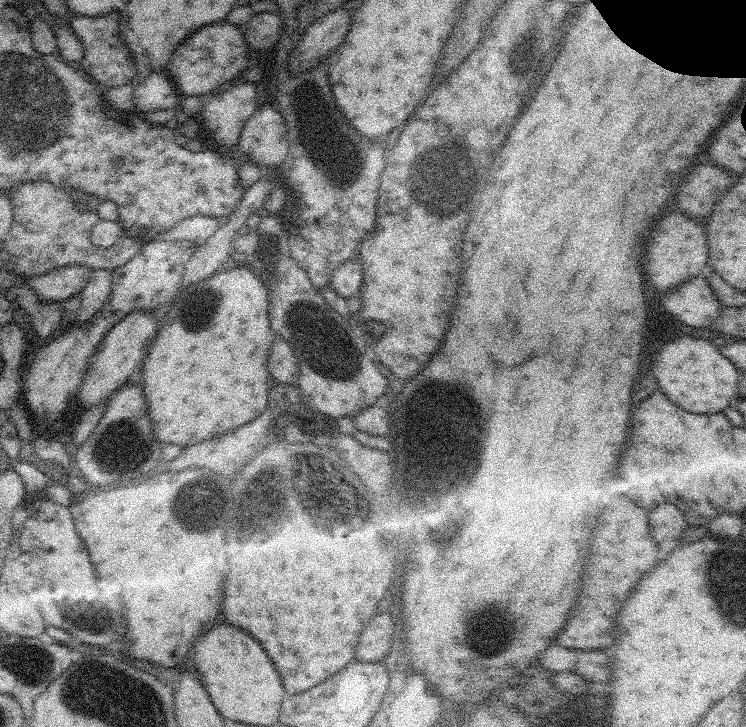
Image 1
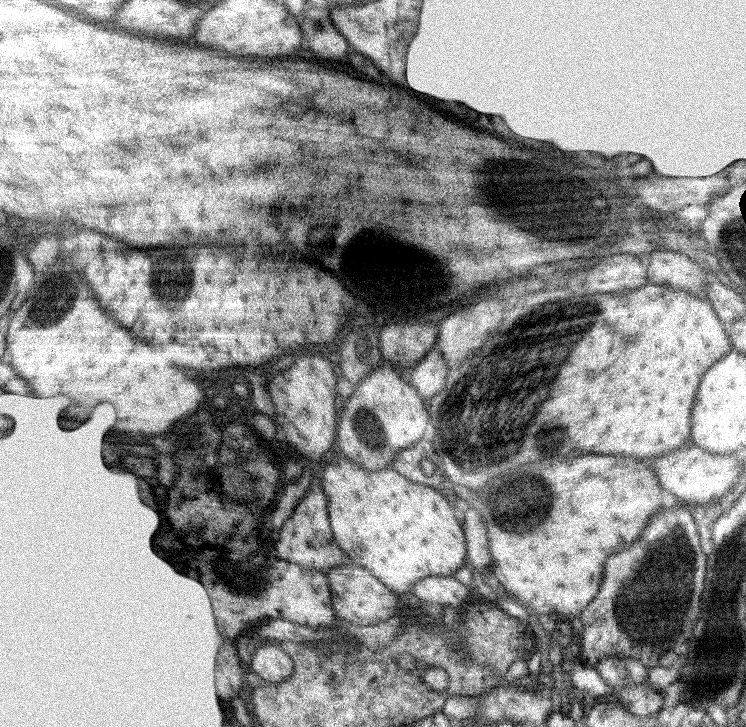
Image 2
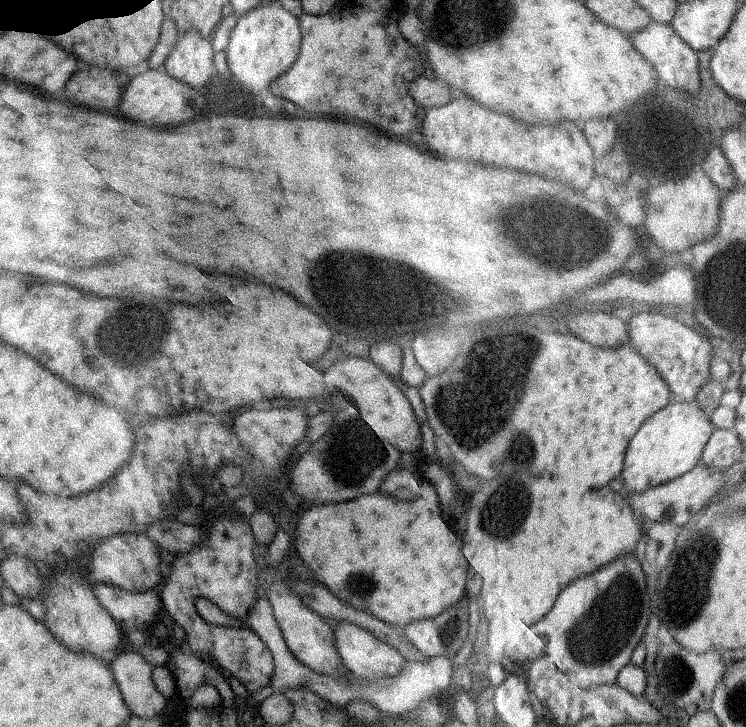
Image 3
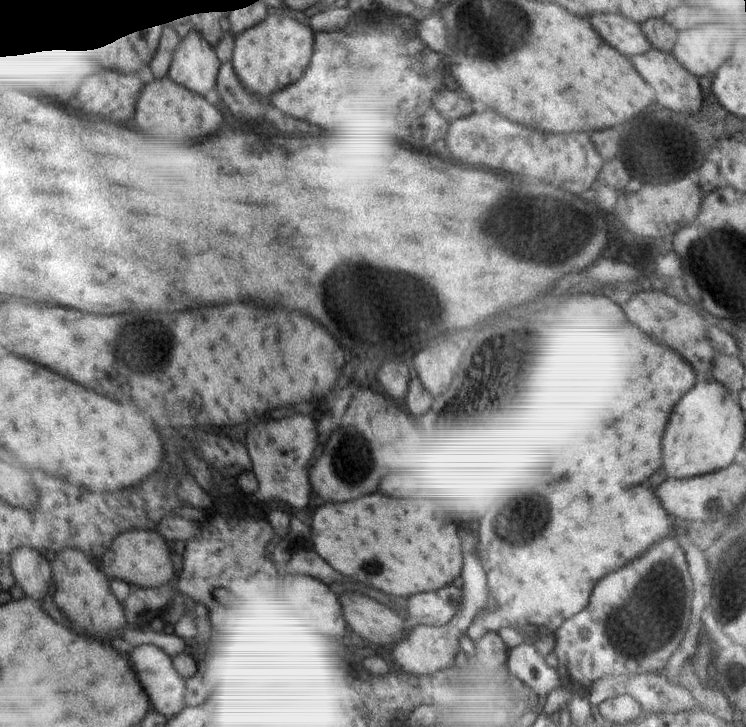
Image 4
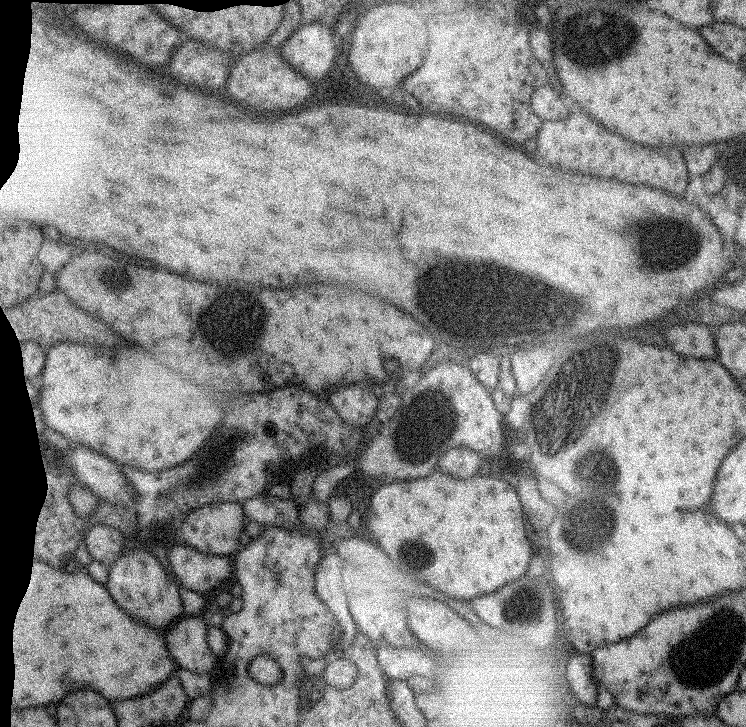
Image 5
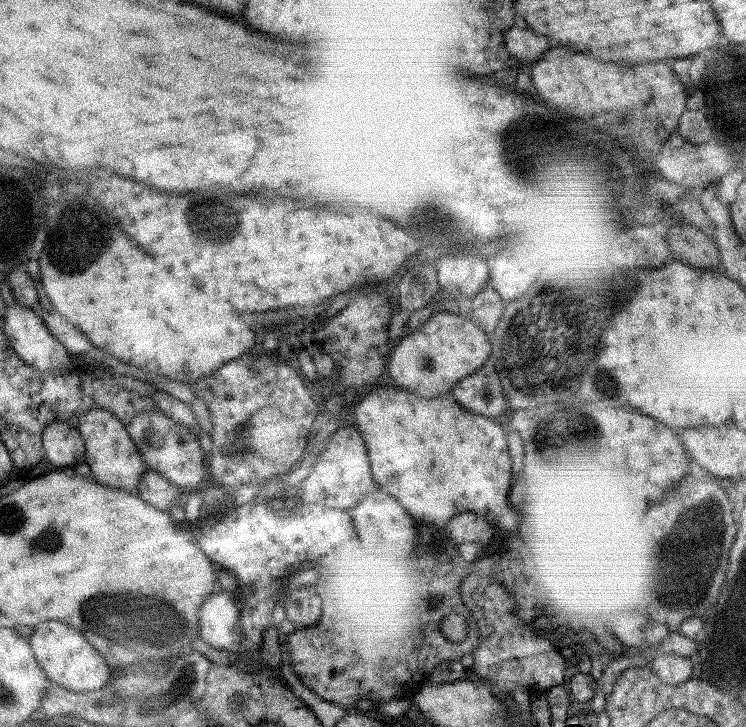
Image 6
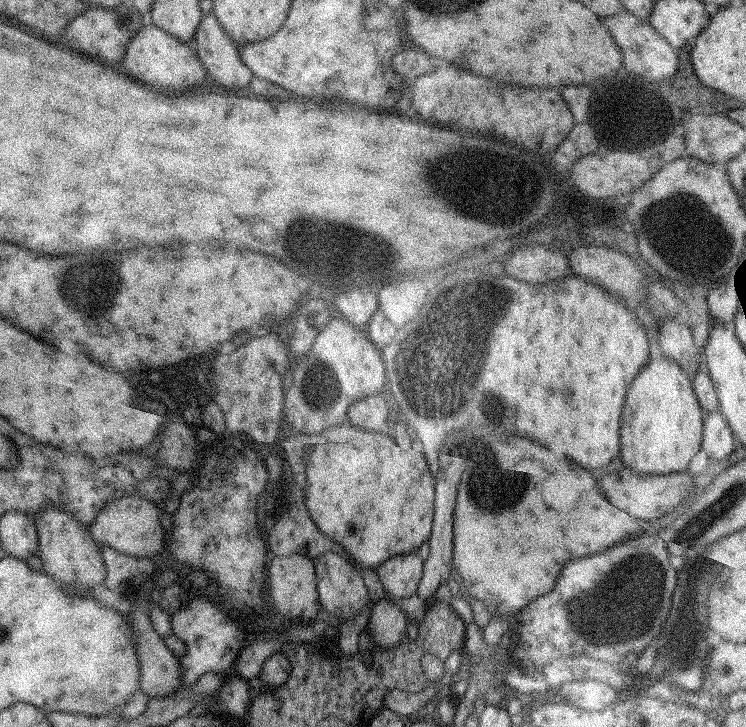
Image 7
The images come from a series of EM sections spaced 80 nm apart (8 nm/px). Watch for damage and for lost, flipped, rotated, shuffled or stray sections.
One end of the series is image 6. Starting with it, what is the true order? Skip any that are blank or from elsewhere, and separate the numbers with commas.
6, 2, 7, 4, 3, 5, 1

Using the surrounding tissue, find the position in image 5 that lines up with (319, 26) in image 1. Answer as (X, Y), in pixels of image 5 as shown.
(101, 492)

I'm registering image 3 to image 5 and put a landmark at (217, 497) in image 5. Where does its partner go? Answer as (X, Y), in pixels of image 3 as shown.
(131, 527)

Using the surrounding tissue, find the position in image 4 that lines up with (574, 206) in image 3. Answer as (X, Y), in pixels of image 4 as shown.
(575, 205)

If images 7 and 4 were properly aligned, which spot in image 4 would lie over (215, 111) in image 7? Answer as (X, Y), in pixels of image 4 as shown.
(242, 155)

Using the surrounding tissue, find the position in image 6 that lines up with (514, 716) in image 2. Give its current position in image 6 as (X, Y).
(528, 673)

